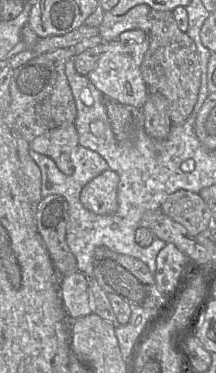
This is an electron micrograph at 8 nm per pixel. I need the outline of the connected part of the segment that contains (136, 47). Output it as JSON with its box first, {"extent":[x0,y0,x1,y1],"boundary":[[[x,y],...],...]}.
{"extent":[88,35,149,109],"boundary":[[[149,35],[140,43],[125,43],[118,39],[105,43],[105,50],[101,53],[94,69],[88,74],[90,82],[107,99],[141,109],[149,94],[141,74],[141,64],[148,48]]]}

